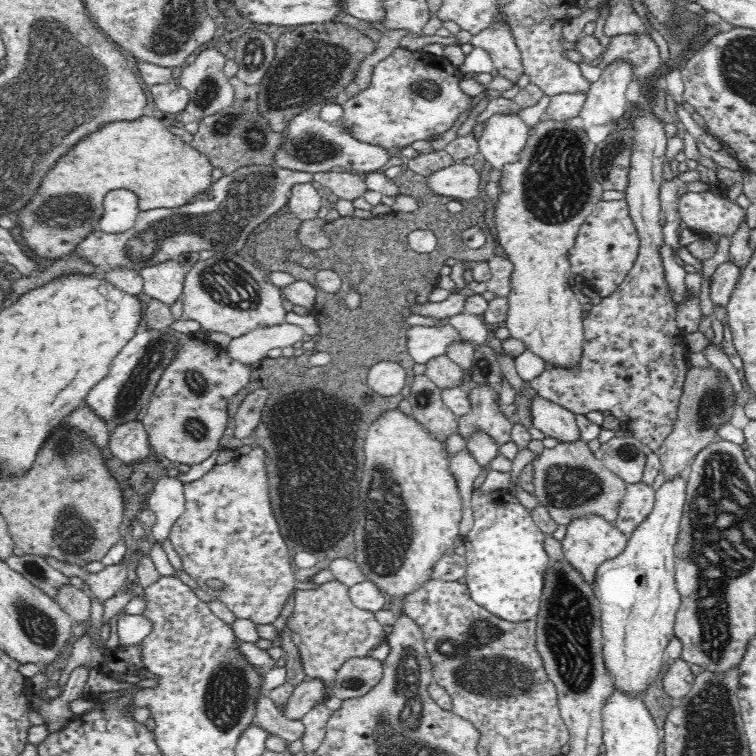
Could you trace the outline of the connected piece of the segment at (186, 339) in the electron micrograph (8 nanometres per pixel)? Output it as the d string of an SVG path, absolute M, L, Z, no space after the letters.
M166 329L166 331L172 333L174 337L178 337L180 346L178 346L178 352L176 352L176 358L172 360L172 364L168 364L168 368L165 368L164 372L162 372L162 376L160 376L160 380L158 380L158 384L156 384L156 388L146 406L146 415L141 421L147 430L149 445L151 446L152 452L164 455L168 460L171 460L175 464L200 464L200 462L204 462L206 458L210 458L210 456L218 450L220 446L218 442L220 438L222 438L226 424L228 424L228 418L230 418L230 416L228 416L228 400L230 400L234 394L238 394L238 392L250 382L252 367L251 364L242 364L239 360L234 360L231 356L228 356L225 348L220 347L210 340L208 331L200 329L198 332L188 334L180 333L173 329Z

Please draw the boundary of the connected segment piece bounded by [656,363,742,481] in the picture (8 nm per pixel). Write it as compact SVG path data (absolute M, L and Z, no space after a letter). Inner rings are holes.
M709 363L705 369L688 364L676 422L672 432L664 439L660 450L656 452L666 481L673 479L678 473L687 472L700 450L710 443L721 440L716 429L721 424L730 423L736 404L740 403L742 401L738 400L737 395L734 394L732 385L724 372Z

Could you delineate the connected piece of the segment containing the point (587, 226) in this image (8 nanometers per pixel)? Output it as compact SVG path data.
M626 199L598 201L592 214L580 226L578 236L572 248L568 250L566 259L571 266L573 276L581 274L585 283L592 286L604 299L624 282L626 275L632 270L639 254L639 234L629 213Z

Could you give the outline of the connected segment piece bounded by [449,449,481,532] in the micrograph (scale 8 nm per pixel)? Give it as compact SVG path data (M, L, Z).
M468 449L456 452L452 458L449 459L450 471L456 477L458 489L463 501L463 516L460 522L460 531L464 532L473 528L473 511L472 509L472 490L476 478L480 476L481 466L478 461L474 459L472 453Z

